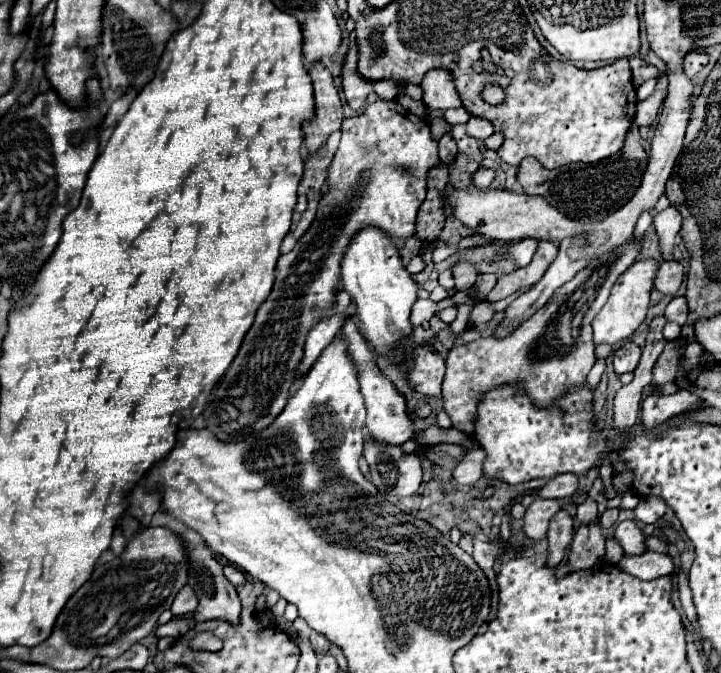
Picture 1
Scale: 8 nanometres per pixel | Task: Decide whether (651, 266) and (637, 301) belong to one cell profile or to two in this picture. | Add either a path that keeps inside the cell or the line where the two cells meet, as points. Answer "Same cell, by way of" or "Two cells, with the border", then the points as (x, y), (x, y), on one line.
Same cell, by way of (639, 282)

